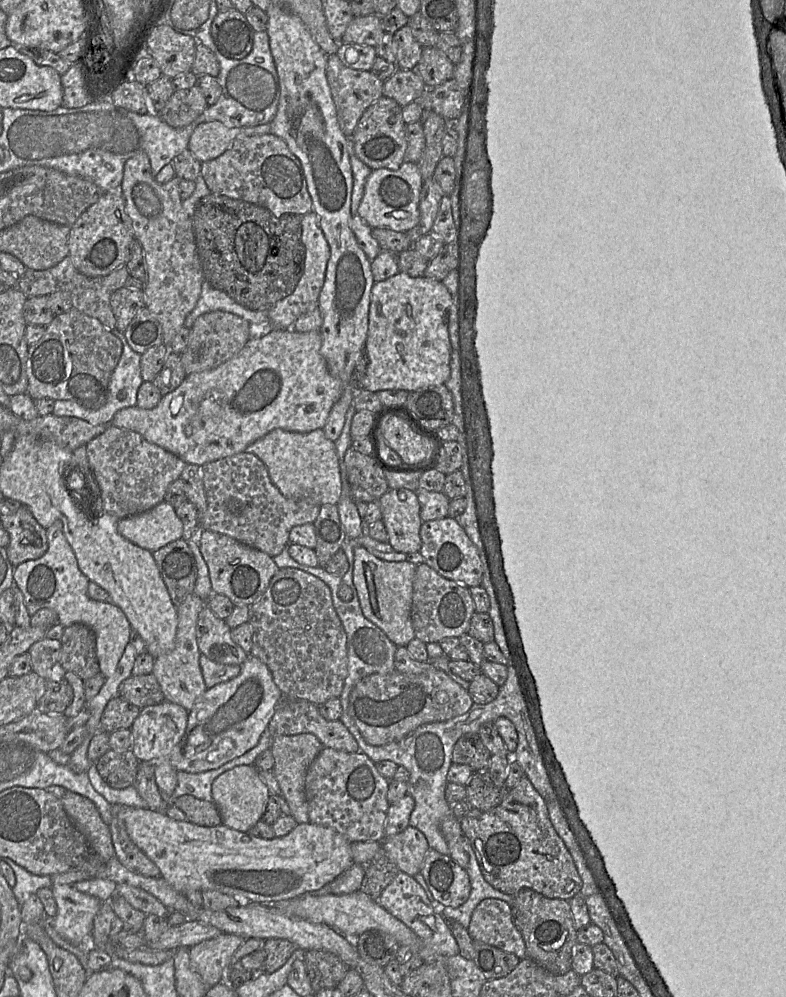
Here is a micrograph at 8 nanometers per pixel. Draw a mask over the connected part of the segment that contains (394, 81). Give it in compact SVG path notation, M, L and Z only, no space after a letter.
M397 69L384 81L383 96L395 100L404 107L411 102L419 101L427 89L416 70Z

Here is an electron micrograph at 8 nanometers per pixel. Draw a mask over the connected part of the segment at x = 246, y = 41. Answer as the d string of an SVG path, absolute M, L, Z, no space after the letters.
M235 8L220 11L211 26L211 35L218 51L231 59L245 58L251 52L254 33L245 14Z

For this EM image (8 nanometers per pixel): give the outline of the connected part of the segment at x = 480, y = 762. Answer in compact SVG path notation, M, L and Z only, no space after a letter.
M477 733L461 736L453 746L452 763L467 765L474 772L488 771L492 755Z

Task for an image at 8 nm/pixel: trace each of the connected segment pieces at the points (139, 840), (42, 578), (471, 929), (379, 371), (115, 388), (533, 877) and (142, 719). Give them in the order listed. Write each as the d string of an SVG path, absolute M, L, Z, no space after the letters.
M119 806L118 817L123 820L131 840L159 868L161 877L183 894L216 890L243 902L282 902L321 889L353 864L350 842L334 829L313 823L297 824L283 837L263 839L223 824L206 827L188 820L176 821L147 808Z
M56 520L46 529L48 549L36 560L25 561L14 568L14 586L23 593L27 611L33 616L42 608L57 614L58 624L68 627L83 624L93 630L96 636L96 656L100 673L108 678L117 668L126 645L129 643L131 625L123 611L112 602L93 600L88 595L88 578L80 571L76 556L62 531L63 523Z
M482 900L473 911L467 931L473 940L514 954L520 960L526 958L525 943L513 922L512 908L503 900Z
M398 272L386 280L375 282L371 291L368 333L364 348L368 365L365 377L359 383L360 388L374 393L382 390L414 392L443 385L450 376L448 314L451 299L451 294L441 281L424 276L411 277Z
M117 328L111 331L122 343L122 354L120 360L112 372L109 385L106 403L97 410L89 410L70 400L55 401L53 414L55 416L75 417L82 419L93 426L101 424L110 425L114 415L123 408L134 407L137 404L137 393L141 384L144 382L141 376L141 355L133 351L128 345L127 339L123 332Z
M526 776L508 791L501 804L489 811L471 809L460 819L461 829L470 843L484 879L495 889L515 896L521 889L534 890L547 898L571 900L579 895L582 880L570 852L553 829L545 802Z
M165 700L160 704L142 708L130 728L130 749L140 762L156 759L157 767L154 772L155 782L160 790L160 793L167 802L168 798L174 792L178 782L178 771L171 765L169 755L174 746L180 741L185 733L188 715L189 711L187 711L184 707Z

